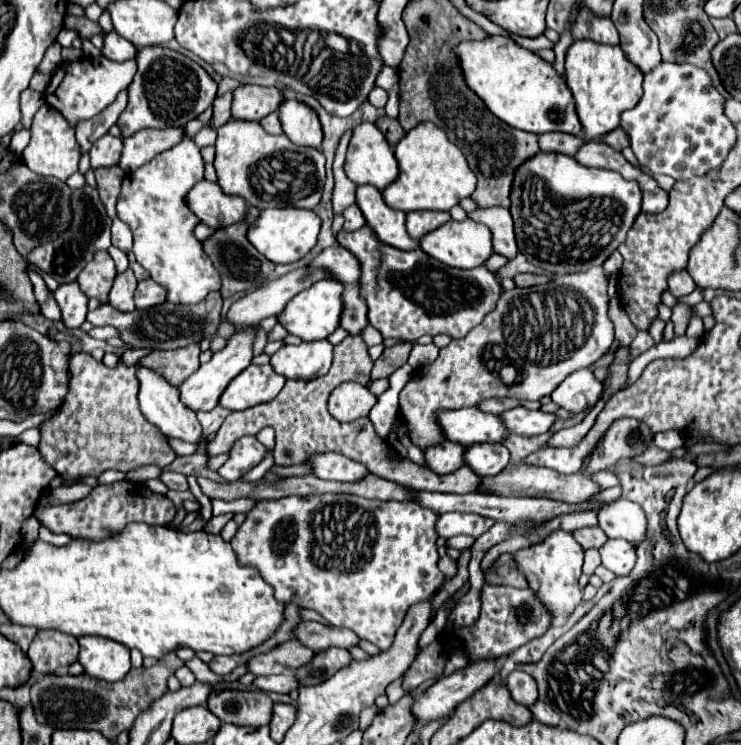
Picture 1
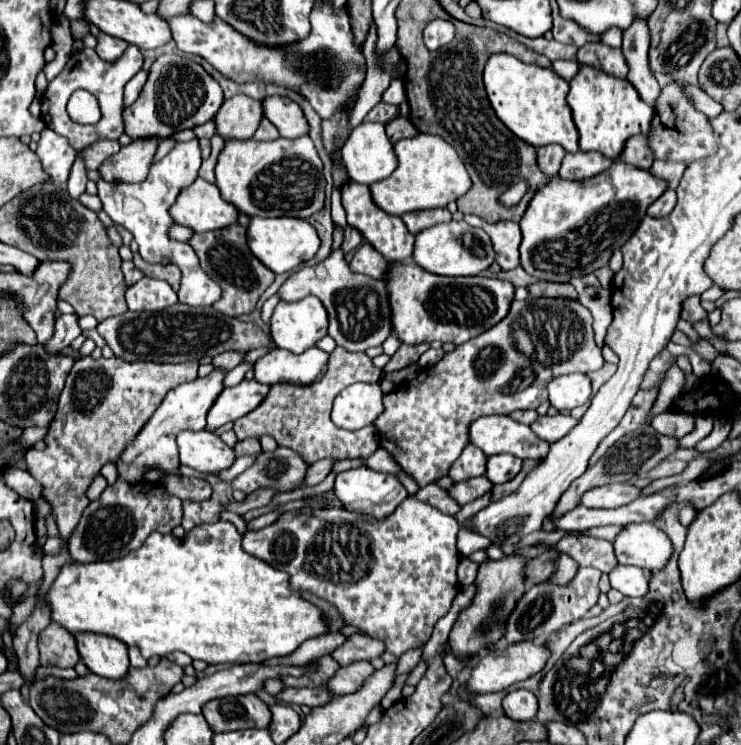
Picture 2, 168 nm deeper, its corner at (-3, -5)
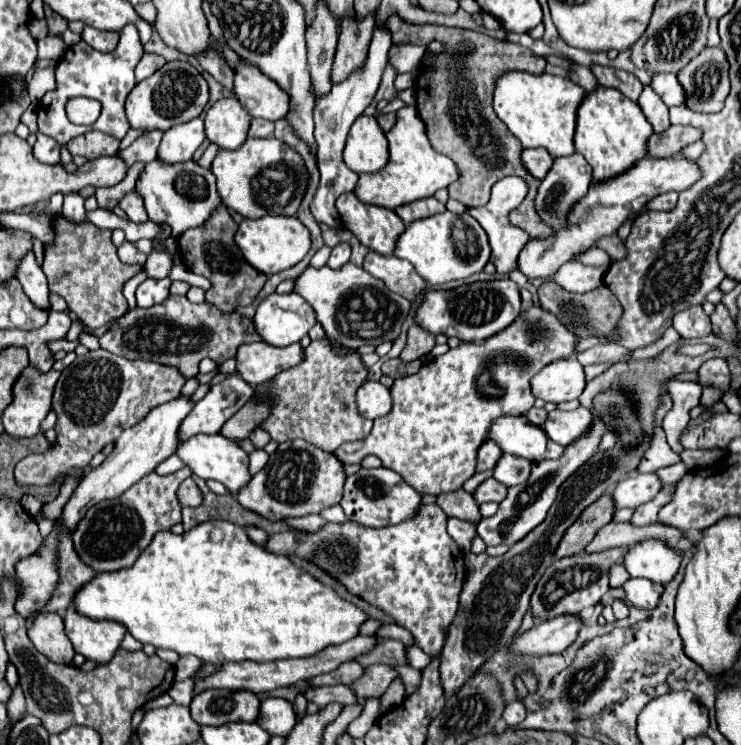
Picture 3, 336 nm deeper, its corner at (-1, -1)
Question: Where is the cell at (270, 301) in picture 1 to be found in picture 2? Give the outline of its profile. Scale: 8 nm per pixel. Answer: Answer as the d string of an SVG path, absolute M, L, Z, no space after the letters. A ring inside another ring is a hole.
M335 250L327 260L291 274L279 294L281 300L287 302L295 302L311 294L317 296L329 314L329 336L337 342L337 346L343 346L349 352L365 352L369 346L381 346L393 332L385 282L353 272L339 250Z

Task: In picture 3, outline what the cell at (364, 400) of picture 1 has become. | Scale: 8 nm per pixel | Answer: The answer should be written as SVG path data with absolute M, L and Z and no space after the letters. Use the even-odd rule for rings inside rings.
M365 380L357 394L357 410L361 416L375 420L385 416L391 410L391 396L389 396L389 388L385 388L381 382L373 382L373 380Z

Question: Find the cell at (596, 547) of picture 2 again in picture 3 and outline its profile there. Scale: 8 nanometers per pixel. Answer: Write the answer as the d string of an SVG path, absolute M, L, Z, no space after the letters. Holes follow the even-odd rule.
M613 564L613 568L609 570L609 582L611 582L611 586L613 586L613 588L623 586L623 580L625 580L625 578L629 578L629 574L625 572L625 568L619 566L619 564Z

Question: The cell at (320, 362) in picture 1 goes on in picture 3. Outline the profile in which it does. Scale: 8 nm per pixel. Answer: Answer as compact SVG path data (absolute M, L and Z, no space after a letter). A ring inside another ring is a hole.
M251 342L243 344L237 350L237 372L245 382L257 386L277 376L277 372L301 364L301 360L305 360L301 344L291 344L287 348L273 348L271 344L265 342Z

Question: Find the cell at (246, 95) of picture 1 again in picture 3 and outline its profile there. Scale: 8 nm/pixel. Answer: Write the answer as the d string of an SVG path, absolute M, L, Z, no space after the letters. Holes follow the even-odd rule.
M221 98L205 112L205 134L223 150L239 148L247 138L249 124L251 116L235 98Z

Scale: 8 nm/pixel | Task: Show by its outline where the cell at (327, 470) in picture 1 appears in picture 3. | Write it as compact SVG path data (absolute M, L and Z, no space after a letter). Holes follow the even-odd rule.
M383 466L373 468L373 470L361 468L357 474L347 476L345 488L343 488L343 498L341 498L341 508L345 510L345 516L349 520L355 520L361 526L371 526L371 528L397 524L397 522L413 516L413 512L419 508L419 504L421 504L419 492L409 488L409 484L405 484L405 480L401 480L401 476L397 476L397 472L383 468Z

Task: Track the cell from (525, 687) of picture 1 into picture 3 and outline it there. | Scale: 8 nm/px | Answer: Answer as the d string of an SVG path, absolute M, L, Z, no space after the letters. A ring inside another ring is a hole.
M513 700L505 706L505 712L503 712L503 720L507 722L507 726L517 726L525 720L525 714L527 714L527 708L523 702L519 700Z

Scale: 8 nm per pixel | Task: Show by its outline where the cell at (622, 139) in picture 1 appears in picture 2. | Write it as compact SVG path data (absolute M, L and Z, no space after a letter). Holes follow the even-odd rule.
M633 136L631 140L627 140L627 148L623 150L621 160L637 168L651 168L655 154L649 148L647 136Z

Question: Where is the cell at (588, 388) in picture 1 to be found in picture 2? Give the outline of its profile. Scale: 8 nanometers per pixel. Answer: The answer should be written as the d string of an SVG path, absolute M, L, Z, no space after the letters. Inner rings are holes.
M563 374L555 376L549 386L549 402L557 410L571 410L589 402L591 380L585 374Z

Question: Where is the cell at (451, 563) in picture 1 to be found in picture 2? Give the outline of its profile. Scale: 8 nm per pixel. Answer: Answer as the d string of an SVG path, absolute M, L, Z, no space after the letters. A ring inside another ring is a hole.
M462 558L457 568L458 582L461 586L468 586L474 583L477 576L479 564L468 558Z

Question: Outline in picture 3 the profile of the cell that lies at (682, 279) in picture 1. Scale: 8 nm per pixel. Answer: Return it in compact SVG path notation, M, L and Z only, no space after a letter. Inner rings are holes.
M693 306L693 308L687 308L685 312L679 312L673 318L673 328L685 340L689 340L689 338L703 338L703 336L711 334L711 320L703 312L701 306Z

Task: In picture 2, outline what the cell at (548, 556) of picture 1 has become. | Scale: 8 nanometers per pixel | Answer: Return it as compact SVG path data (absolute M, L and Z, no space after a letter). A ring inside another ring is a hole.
M559 554L559 564L557 564L557 572L555 576L551 576L549 580L555 584L567 584L567 580L571 580L571 576L575 576L579 564L575 560L571 560L567 554Z

